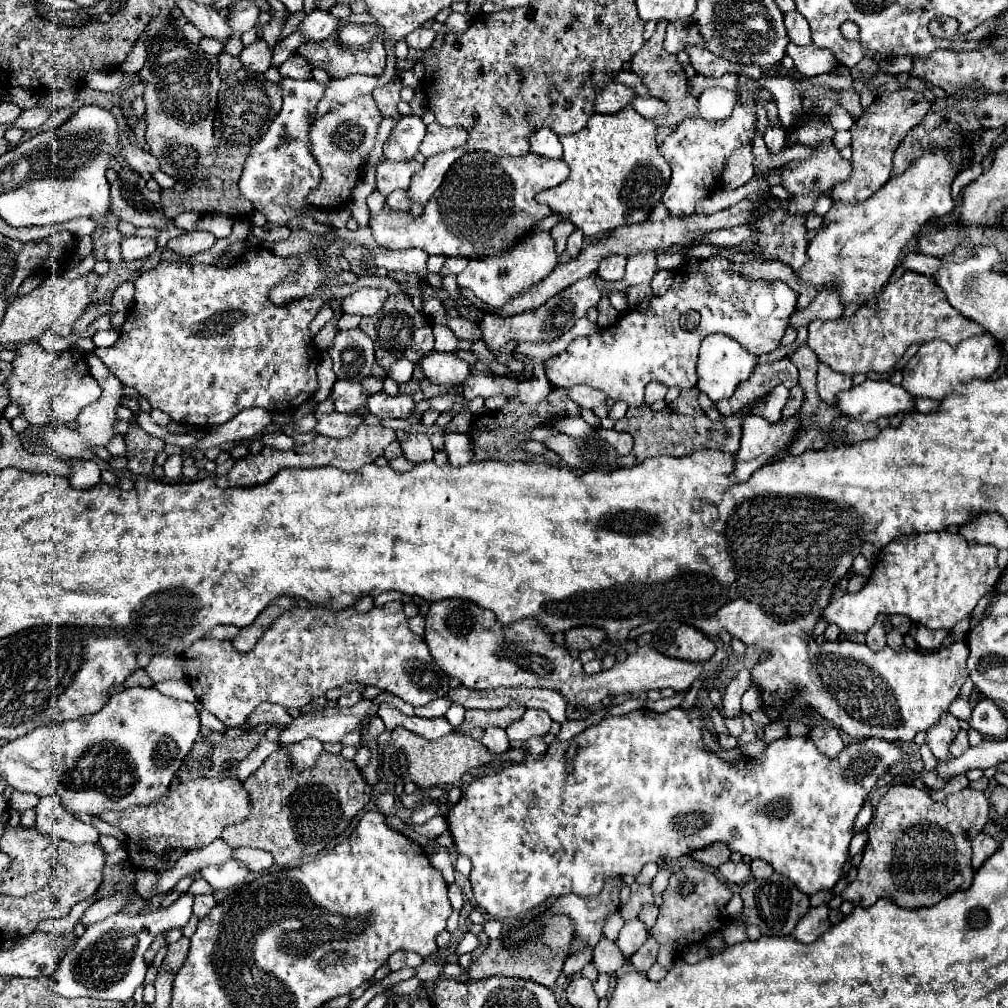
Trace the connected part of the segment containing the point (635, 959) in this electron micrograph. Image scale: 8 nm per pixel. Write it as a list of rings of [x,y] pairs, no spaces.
[[[649,937],[641,947],[639,947],[639,951],[629,959],[631,963],[633,963],[633,967],[637,969],[637,971],[641,971],[641,973],[647,973],[649,969],[651,969],[651,965],[655,963],[655,957],[657,957],[657,949],[659,949],[659,945],[657,945],[657,941],[653,939],[653,937]]]

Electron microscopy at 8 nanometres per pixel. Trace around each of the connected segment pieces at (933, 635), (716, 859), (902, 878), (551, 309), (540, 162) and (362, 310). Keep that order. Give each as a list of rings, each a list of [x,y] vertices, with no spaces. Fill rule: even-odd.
[[[919,623],[911,625],[911,637],[919,643],[919,647],[929,649],[929,651],[939,649],[949,639],[949,635],[951,635],[951,629],[933,631],[933,629],[927,629],[925,625],[919,625]]]
[[[713,843],[709,847],[703,847],[703,849],[697,849],[691,853],[691,857],[703,865],[709,865],[709,867],[719,867],[721,863],[727,863],[729,861],[729,847],[725,843]]]
[[[893,785],[875,807],[873,821],[867,827],[869,841],[865,845],[861,865],[857,867],[857,879],[851,885],[847,885],[847,889],[841,893],[841,899],[867,909],[877,899],[889,897],[899,907],[917,909],[935,905],[955,891],[969,889],[975,875],[971,867],[971,841],[983,831],[987,819],[989,819],[989,801],[981,791],[965,787],[959,793],[947,795],[943,803],[937,803],[925,791],[907,785]]]
[[[585,277],[573,285],[569,285],[565,291],[561,291],[557,297],[549,299],[545,305],[541,305],[539,309],[533,311],[525,311],[521,315],[513,315],[513,317],[499,317],[493,313],[487,313],[483,317],[483,321],[479,323],[481,331],[483,331],[483,341],[491,351],[503,349],[505,343],[509,341],[549,341],[549,327],[557,327],[557,329],[571,329],[575,325],[577,319],[585,317],[585,313],[595,307],[603,297],[603,289],[597,285],[597,277]]]
[[[473,151],[463,155],[445,175],[441,187],[435,191],[435,195],[425,203],[421,217],[413,217],[409,211],[393,211],[387,203],[381,209],[381,213],[371,215],[369,227],[373,231],[373,239],[377,239],[377,245],[389,249],[389,251],[401,251],[401,249],[421,249],[427,255],[443,255],[443,257],[487,257],[493,253],[511,247],[519,243],[529,231],[547,215],[551,215],[551,209],[547,205],[541,205],[535,201],[535,195],[543,189],[555,187],[563,183],[569,177],[569,167],[565,161],[545,159],[541,155],[527,153],[525,157],[497,157],[487,151]]]
[[[359,289],[343,301],[341,309],[343,309],[343,313],[349,313],[349,315],[369,317],[381,309],[387,295],[389,293],[385,289]]]

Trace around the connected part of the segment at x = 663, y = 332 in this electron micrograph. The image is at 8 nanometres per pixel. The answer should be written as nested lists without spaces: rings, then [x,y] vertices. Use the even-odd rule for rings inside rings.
[[[709,257],[709,259],[701,259],[695,263],[683,265],[675,273],[675,279],[673,279],[673,285],[669,287],[669,291],[663,297],[651,299],[647,313],[629,311],[629,313],[621,315],[621,319],[615,327],[615,333],[613,333],[613,329],[605,329],[603,333],[599,331],[599,333],[593,333],[587,337],[577,337],[569,343],[569,347],[563,353],[547,359],[545,361],[547,379],[555,387],[573,387],[573,385],[583,383],[593,389],[605,391],[605,395],[613,401],[625,401],[629,407],[641,407],[643,405],[643,391],[649,381],[663,381],[663,385],[667,385],[667,387],[677,385],[681,389],[691,389],[697,385],[697,369],[695,367],[697,367],[699,345],[711,333],[731,335],[733,339],[737,339],[743,347],[747,347],[755,355],[775,351],[779,347],[787,327],[789,327],[789,319],[795,311],[799,293],[795,293],[791,287],[787,287],[781,281],[777,281],[777,283],[747,281],[739,275],[729,275],[727,269],[729,269],[729,261],[723,257]],[[689,309],[695,309],[701,313],[701,323],[695,331],[683,331],[679,325],[679,315]]]

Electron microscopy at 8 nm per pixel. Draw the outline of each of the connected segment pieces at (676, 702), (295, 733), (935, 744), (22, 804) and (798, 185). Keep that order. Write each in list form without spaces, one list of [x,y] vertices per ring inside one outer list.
[[[677,692],[671,698],[661,698],[657,701],[648,700],[646,703],[646,707],[649,710],[655,711],[657,713],[664,713],[669,711],[672,708],[679,707],[683,701],[683,693]]]
[[[363,699],[351,709],[327,707],[327,709],[321,709],[321,713],[303,713],[291,725],[281,729],[279,745],[287,747],[307,737],[321,739],[323,743],[341,741],[349,731],[361,729],[363,719],[369,715],[373,705],[375,705],[373,701]]]
[[[945,713],[945,715],[941,715],[939,723],[935,723],[931,729],[927,729],[925,743],[929,745],[929,749],[933,751],[933,755],[939,761],[945,761],[951,757],[947,747],[955,739],[957,733],[959,733],[959,719],[955,719],[951,713]]]
[[[13,791],[11,793],[11,809],[15,811],[25,811],[31,809],[39,803],[37,795],[29,795],[29,793],[21,793],[21,791]]]
[[[819,143],[813,147],[813,155],[799,163],[785,163],[781,169],[783,187],[791,195],[801,195],[811,189],[833,189],[837,183],[849,177],[849,161],[841,159],[835,145]]]

